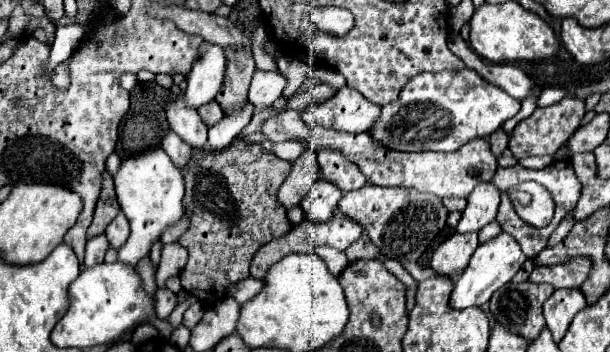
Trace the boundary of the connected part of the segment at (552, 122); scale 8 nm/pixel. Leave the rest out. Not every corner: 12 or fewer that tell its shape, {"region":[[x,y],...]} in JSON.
{"region":[[584,100],[536,108],[510,136],[516,158],[554,156],[580,126]]}

